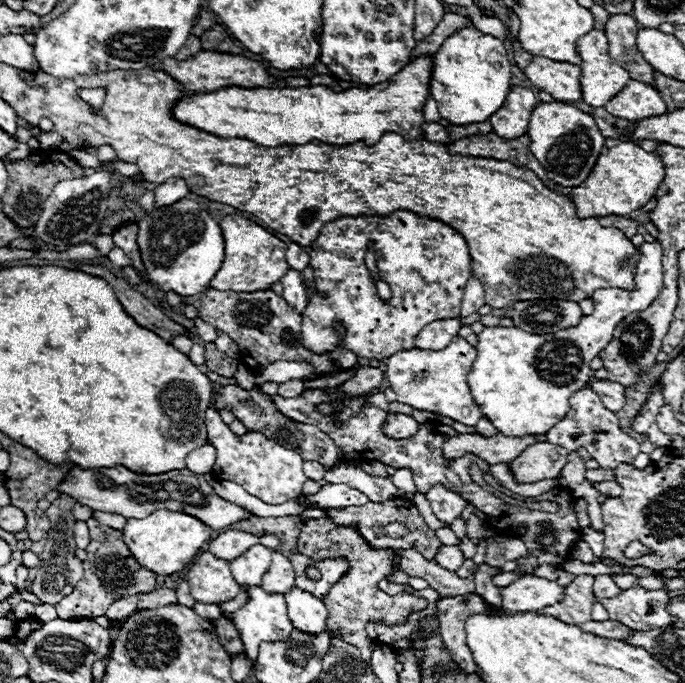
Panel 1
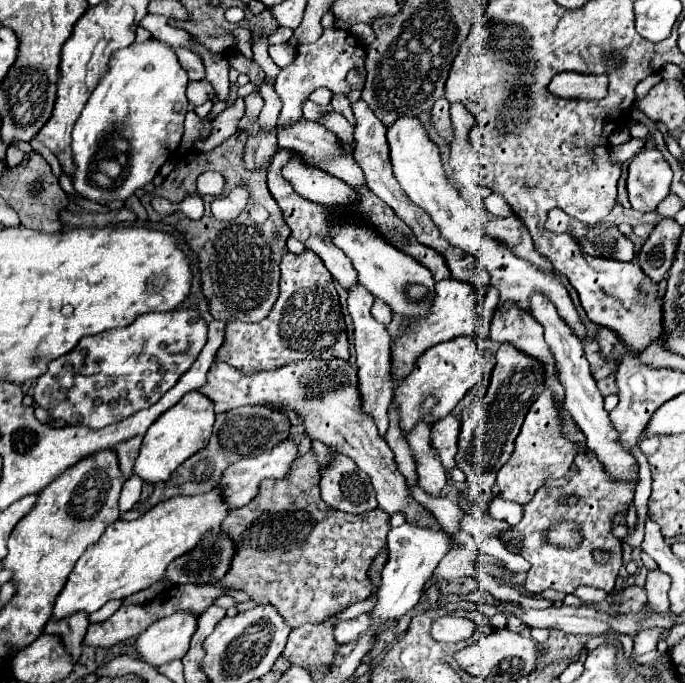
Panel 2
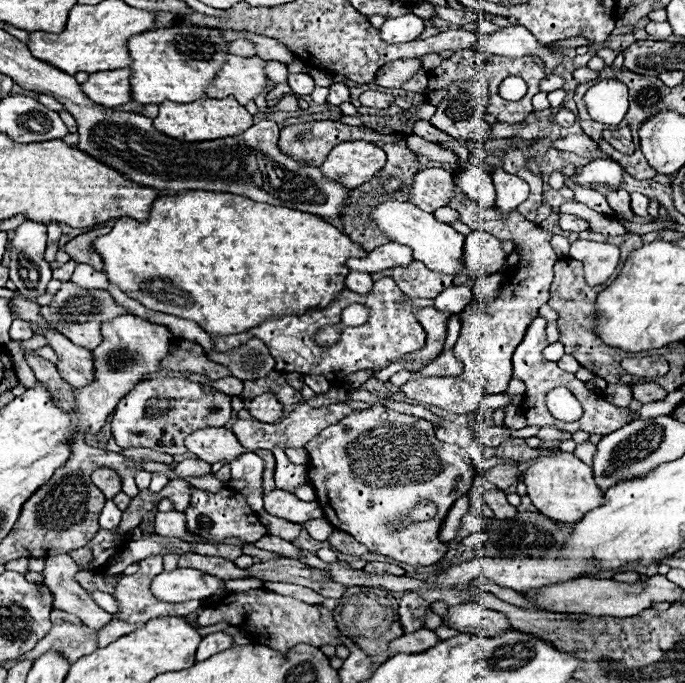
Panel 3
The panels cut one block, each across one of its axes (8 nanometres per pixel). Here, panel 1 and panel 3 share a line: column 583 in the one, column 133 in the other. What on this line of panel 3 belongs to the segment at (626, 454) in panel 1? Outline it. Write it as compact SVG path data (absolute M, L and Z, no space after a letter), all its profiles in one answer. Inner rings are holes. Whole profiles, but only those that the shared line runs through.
M154 378L144 380L138 384L138 388L130 390L118 404L116 412L111 419L112 437L122 448L150 448L162 454L184 454L186 448L182 448L186 434L196 432L198 428L218 428L224 426L232 416L232 396L224 392L206 392L200 382L192 382L186 378Z

